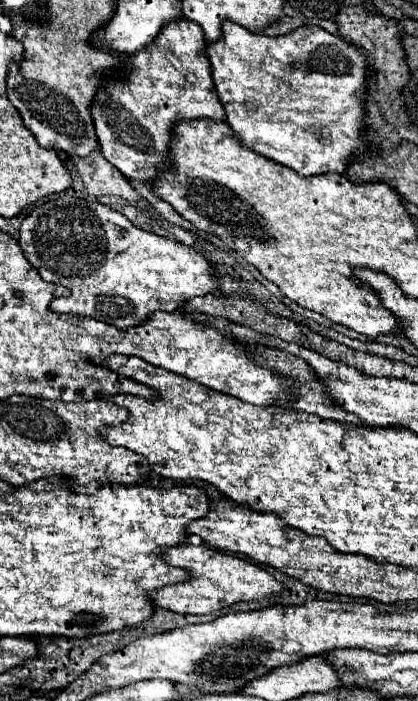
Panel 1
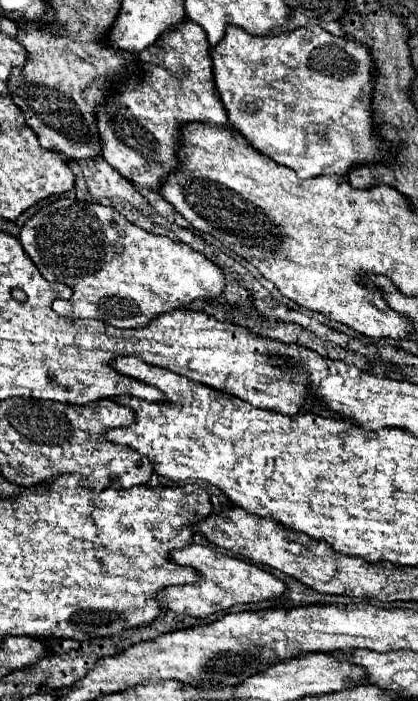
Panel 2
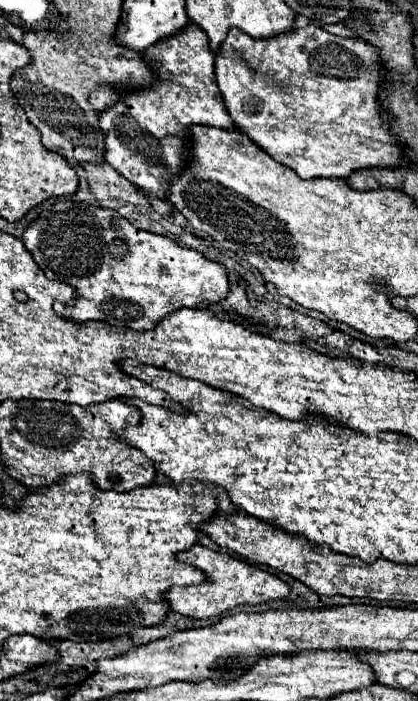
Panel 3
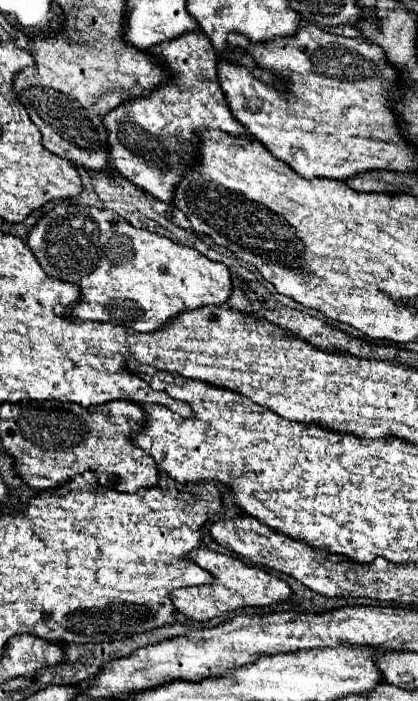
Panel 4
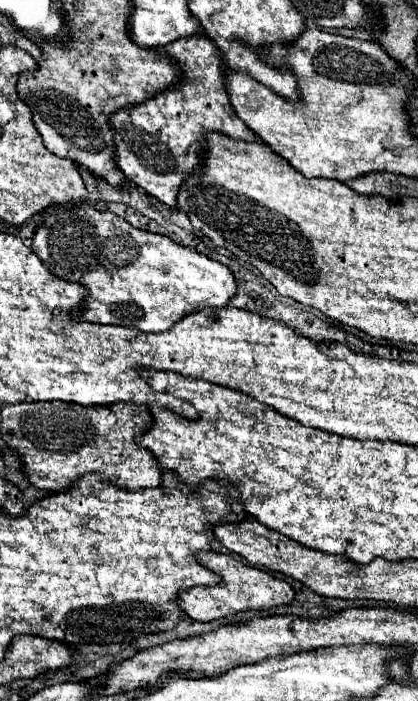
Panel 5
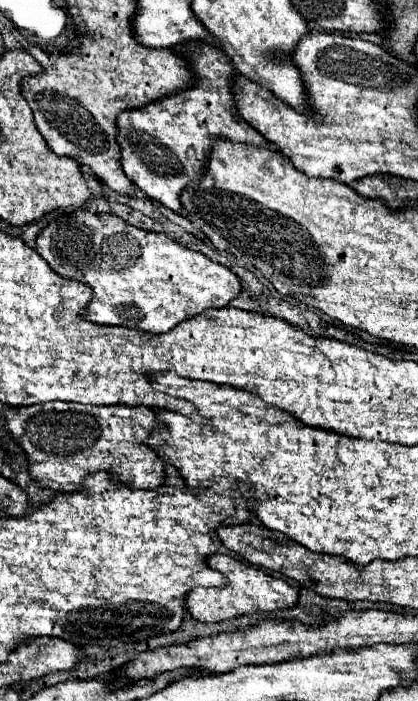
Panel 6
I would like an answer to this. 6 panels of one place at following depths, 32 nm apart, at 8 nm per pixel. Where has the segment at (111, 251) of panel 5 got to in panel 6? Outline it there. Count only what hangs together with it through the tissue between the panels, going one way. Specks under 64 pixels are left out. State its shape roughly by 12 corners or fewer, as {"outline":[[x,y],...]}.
{"outline":[[88,208],[34,250],[90,322],[162,334],[228,306],[226,266]]}

